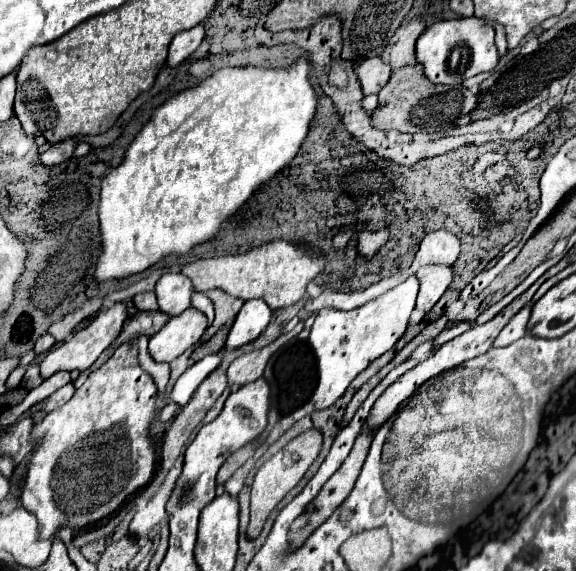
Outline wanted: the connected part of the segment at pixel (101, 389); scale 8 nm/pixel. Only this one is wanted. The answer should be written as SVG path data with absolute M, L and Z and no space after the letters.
M126 342L122 344L120 348L116 348L116 352L110 356L110 360L100 366L98 370L94 370L88 380L74 392L74 396L60 408L48 412L44 416L42 422L38 422L34 428L32 428L32 440L34 440L34 448L32 448L32 454L30 454L30 460L28 460L28 472L26 472L26 480L24 480L24 488L22 488L22 496L20 496L20 502L22 506L30 512L30 514L36 514L38 518L38 536L40 538L52 538L60 528L68 526L72 530L82 530L90 524L96 524L100 522L102 518L110 516L116 508L122 506L122 502L132 494L136 492L138 488L146 486L152 476L154 476L154 470L156 470L156 448L154 448L154 442L150 438L150 426L156 422L158 418L158 410L156 410L156 396L158 396L158 390L156 390L156 384L154 384L154 378L138 364L136 360L136 346Z

